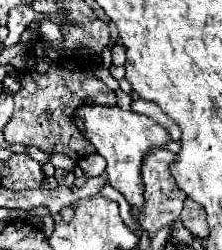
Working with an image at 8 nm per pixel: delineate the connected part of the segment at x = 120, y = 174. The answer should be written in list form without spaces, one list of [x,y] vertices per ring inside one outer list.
[[[81,104],[75,112],[75,124],[83,132],[83,136],[95,146],[95,150],[107,160],[105,176],[109,184],[125,194],[131,206],[143,208],[143,182],[141,182],[141,164],[145,154],[151,148],[163,148],[171,138],[167,130],[155,120],[135,114],[131,110],[121,110],[119,106],[99,106],[99,104]]]

